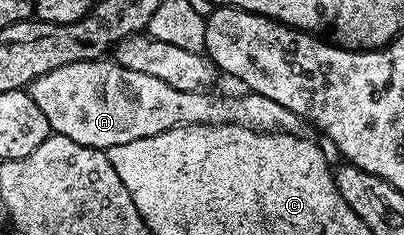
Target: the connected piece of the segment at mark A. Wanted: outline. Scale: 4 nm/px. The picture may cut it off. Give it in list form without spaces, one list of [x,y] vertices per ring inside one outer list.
[[[110,57],[60,65],[60,69],[52,69],[39,79],[31,80],[28,93],[32,101],[40,105],[40,113],[48,117],[53,134],[72,137],[76,145],[88,145],[98,151],[128,145],[128,141],[140,141],[144,137],[156,137],[156,133],[190,124],[240,125],[253,131],[285,131],[288,135],[297,135],[304,127],[302,119],[292,113],[292,109],[284,109],[284,105],[263,95],[222,96],[209,95],[211,92],[206,89],[172,89],[165,81],[121,67]]]

